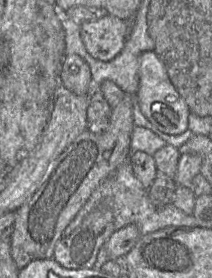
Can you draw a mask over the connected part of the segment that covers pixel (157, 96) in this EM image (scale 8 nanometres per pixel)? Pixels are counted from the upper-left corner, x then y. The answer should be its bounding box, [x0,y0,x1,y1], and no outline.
[136,51,190,135]

